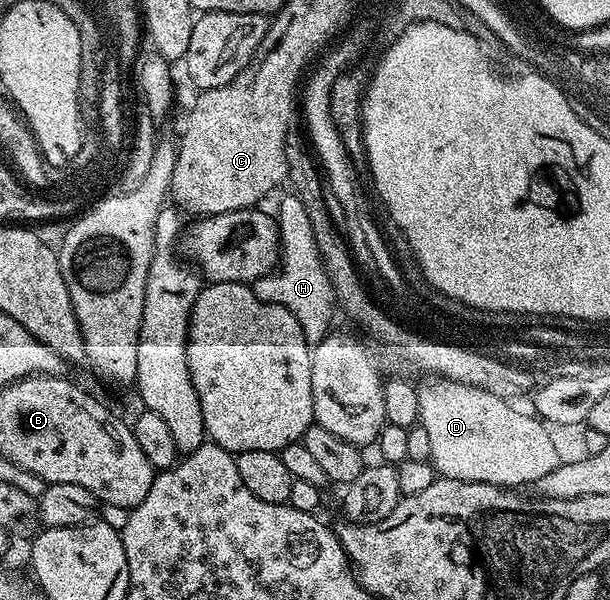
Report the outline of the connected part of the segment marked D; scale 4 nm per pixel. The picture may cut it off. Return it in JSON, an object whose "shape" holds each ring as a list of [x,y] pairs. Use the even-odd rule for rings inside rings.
{"shape":[[[439,377],[432,382],[435,383],[418,387],[418,421],[428,432],[432,445],[430,462],[441,478],[518,489],[521,483],[537,484],[540,477],[558,467],[551,428],[543,420],[517,411],[507,400],[484,389]]]}

